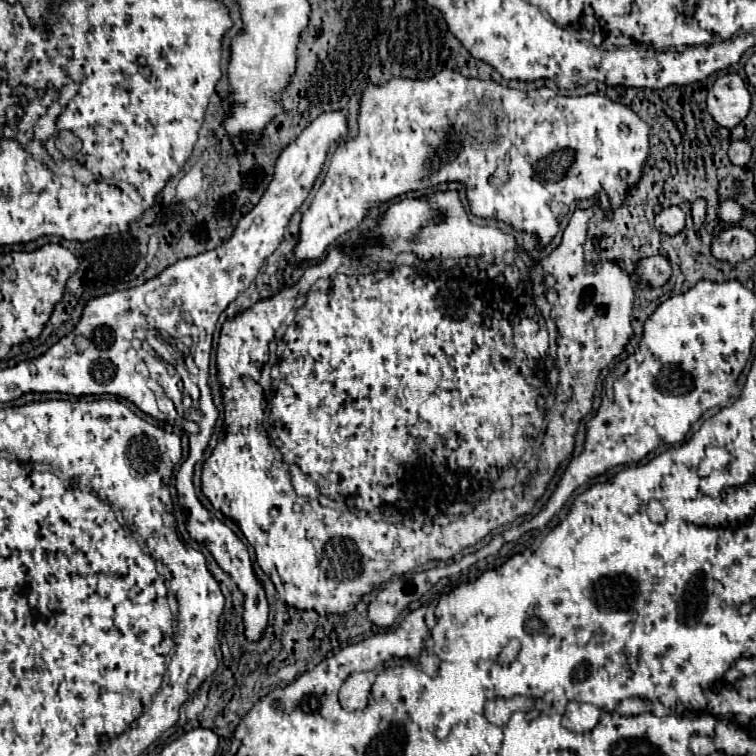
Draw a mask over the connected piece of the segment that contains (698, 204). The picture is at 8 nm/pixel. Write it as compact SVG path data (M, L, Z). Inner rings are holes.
M703 198L695 200L695 204L693 204L693 208L691 208L691 214L693 214L695 226L701 226L703 220L705 220L705 200L703 200Z

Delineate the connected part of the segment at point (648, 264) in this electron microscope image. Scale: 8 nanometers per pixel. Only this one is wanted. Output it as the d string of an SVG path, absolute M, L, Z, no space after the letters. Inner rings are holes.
M649 256L641 258L637 262L635 274L649 286L649 288L661 288L673 274L671 264L667 256Z

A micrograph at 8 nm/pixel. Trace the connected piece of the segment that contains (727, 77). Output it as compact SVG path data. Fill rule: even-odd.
M723 74L707 94L707 110L723 128L735 128L751 108L751 94L737 74Z

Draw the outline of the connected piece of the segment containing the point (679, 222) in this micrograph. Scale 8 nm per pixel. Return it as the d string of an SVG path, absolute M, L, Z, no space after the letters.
M677 206L665 208L655 216L655 228L665 236L675 236L685 228L685 214Z

